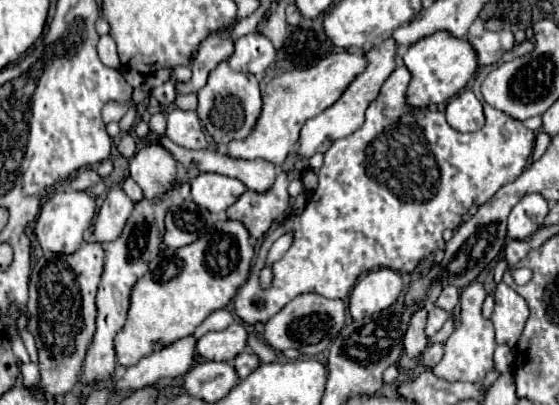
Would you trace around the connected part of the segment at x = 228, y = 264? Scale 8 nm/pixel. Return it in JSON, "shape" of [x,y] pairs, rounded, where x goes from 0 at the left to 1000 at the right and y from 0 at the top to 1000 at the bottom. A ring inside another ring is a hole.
{"shape":[[[392,546],[392,575],[352,590],[345,605],[324,615],[292,615],[270,649],[267,669],[238,704],[234,753],[220,812],[206,827],[209,896],[238,906],[259,872],[281,852],[309,847],[342,827],[360,793],[403,758],[424,714],[442,694],[449,640],[456,630],[445,575],[428,546]]]}

